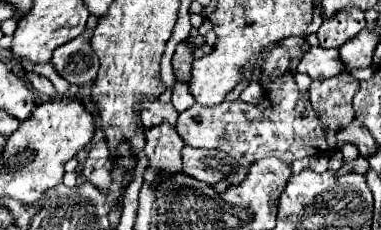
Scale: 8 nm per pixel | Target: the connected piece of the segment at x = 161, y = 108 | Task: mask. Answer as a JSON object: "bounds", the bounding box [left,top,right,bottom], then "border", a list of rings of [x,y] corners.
{"bounds":[140,101,179,129],"border":[[[153,101],[153,103],[143,103],[140,109],[140,119],[143,123],[143,127],[149,129],[153,125],[159,125],[159,121],[167,121],[175,127],[175,119],[179,117],[177,109],[171,105],[171,103],[159,103],[159,101]]]}

